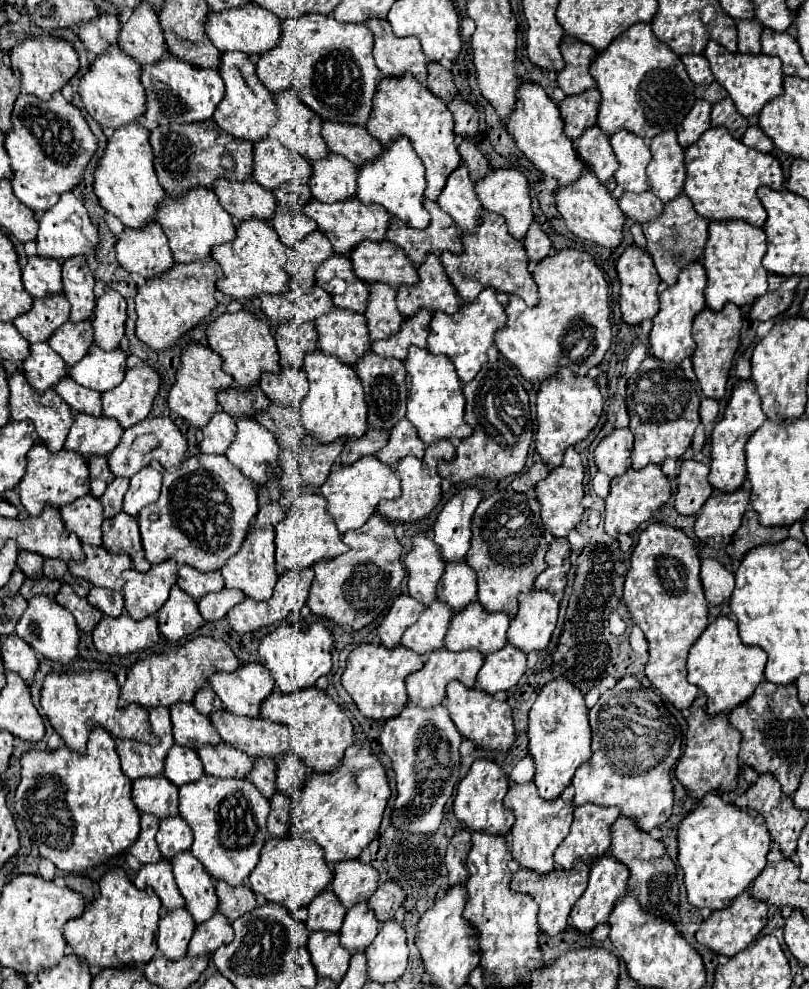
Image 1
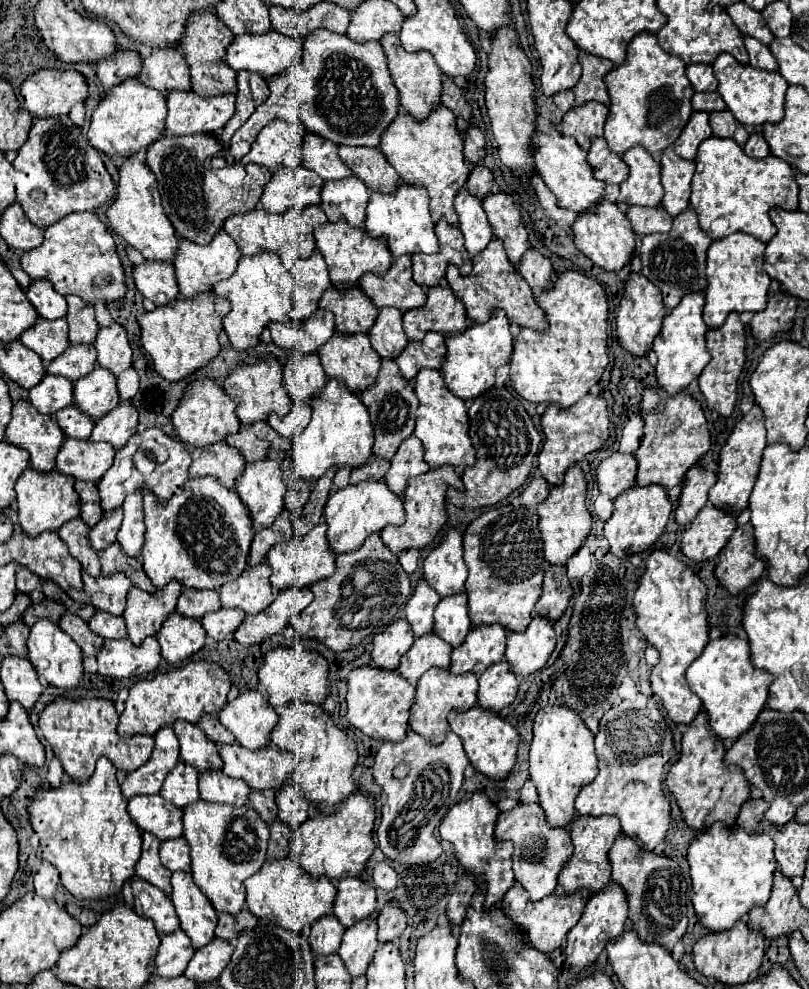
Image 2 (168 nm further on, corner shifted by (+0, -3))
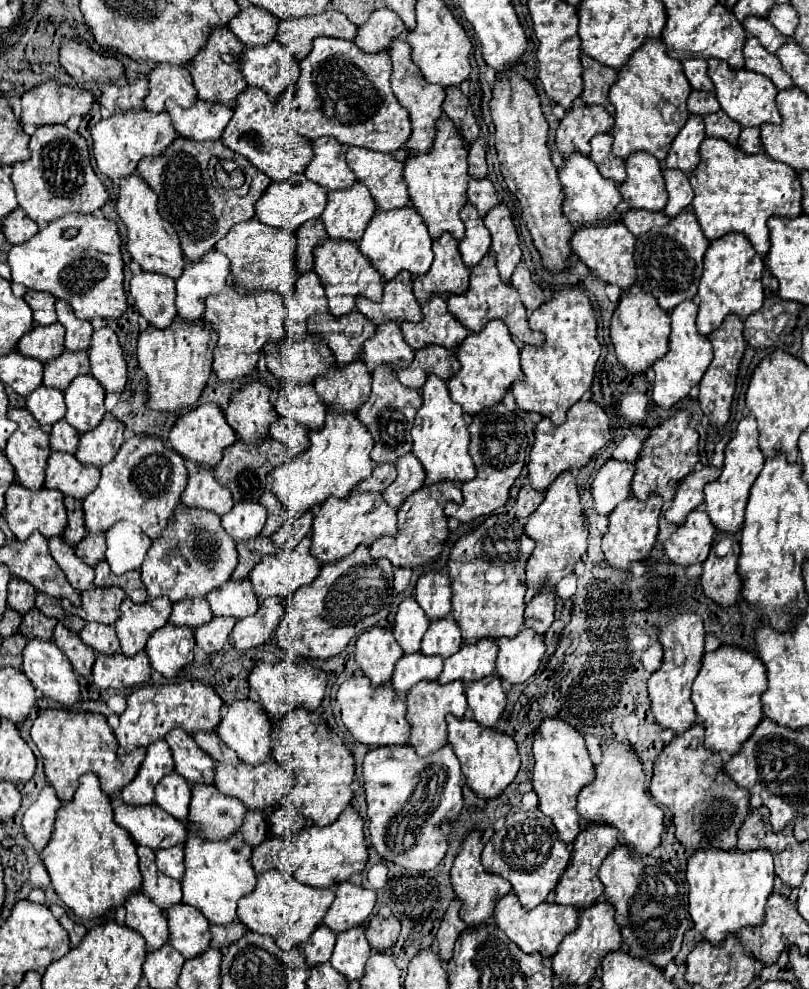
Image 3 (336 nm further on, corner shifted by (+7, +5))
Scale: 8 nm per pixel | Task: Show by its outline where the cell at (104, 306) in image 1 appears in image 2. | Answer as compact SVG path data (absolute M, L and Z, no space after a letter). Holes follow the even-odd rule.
M120 324L100 328L94 348L98 352L98 364L110 370L114 376L132 366L132 350L126 338L126 330Z

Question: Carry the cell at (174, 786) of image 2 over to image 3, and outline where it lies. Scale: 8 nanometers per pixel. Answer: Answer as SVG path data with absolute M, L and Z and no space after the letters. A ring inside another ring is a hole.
M177 772L163 776L163 780L155 788L155 804L159 804L165 812L173 814L177 820L187 818L189 800L191 800L191 788L187 780L177 776Z

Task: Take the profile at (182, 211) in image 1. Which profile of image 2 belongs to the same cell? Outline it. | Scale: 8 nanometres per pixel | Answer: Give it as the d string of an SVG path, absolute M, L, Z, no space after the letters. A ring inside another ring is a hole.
M220 232L206 246L198 246L190 240L180 240L180 250L178 250L178 256L174 258L174 268L176 268L176 280L178 280L178 286L180 286L180 294L186 300L190 300L190 298L196 298L202 292L212 290L216 286L216 282L226 280L236 272L238 260L240 260L238 246L224 232Z

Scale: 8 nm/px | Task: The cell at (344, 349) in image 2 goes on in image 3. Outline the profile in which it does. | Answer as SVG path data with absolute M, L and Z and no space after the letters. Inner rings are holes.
M361 358L345 366L335 364L327 376L315 380L315 390L333 410L355 412L371 392L371 372Z

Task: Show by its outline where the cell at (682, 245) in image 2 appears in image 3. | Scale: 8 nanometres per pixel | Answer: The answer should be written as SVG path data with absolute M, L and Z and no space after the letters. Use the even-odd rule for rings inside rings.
M683 210L681 216L669 220L667 226L651 228L635 242L635 264L637 264L637 282L657 298L663 310L673 310L679 302L693 298L697 294L697 284L703 272L703 254L709 246L709 240L703 236L703 230L691 210Z

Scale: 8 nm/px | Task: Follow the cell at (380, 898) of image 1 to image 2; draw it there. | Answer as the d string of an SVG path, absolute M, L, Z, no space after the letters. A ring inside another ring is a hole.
M394 902L386 904L378 918L378 942L392 942L396 938L400 938L400 934L406 928L406 914L400 910L400 906L396 906Z

